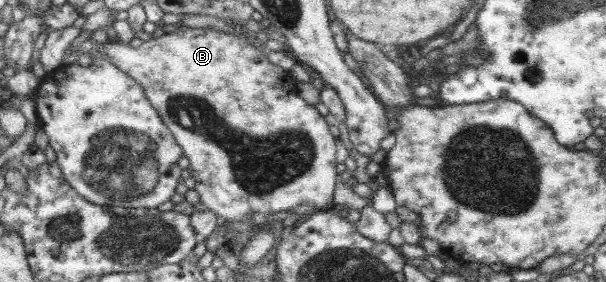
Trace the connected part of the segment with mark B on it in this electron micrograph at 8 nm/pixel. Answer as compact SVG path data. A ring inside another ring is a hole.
M178 26L168 29L168 31L162 36L158 36L158 38L145 38L139 48L133 48L129 44L124 45L119 43L119 41L113 42L108 39L104 43L84 41L77 50L65 57L63 60L64 64L76 64L80 52L88 54L91 58L104 57L143 87L144 94L151 102L152 108L158 112L162 122L168 127L176 143L182 147L183 155L188 158L191 177L195 180L194 189L198 192L201 203L206 205L207 210L214 211L218 217L229 220L230 223L257 222L269 214L288 211L288 209L292 210L295 206L300 206L300 204L314 206L316 210L322 210L332 205L334 186L340 180L336 168L335 137L330 133L329 125L324 120L324 116L318 113L316 107L306 103L297 94L295 78L287 70L270 62L267 57L267 50L263 47L251 45L238 34L214 30L212 28Z

